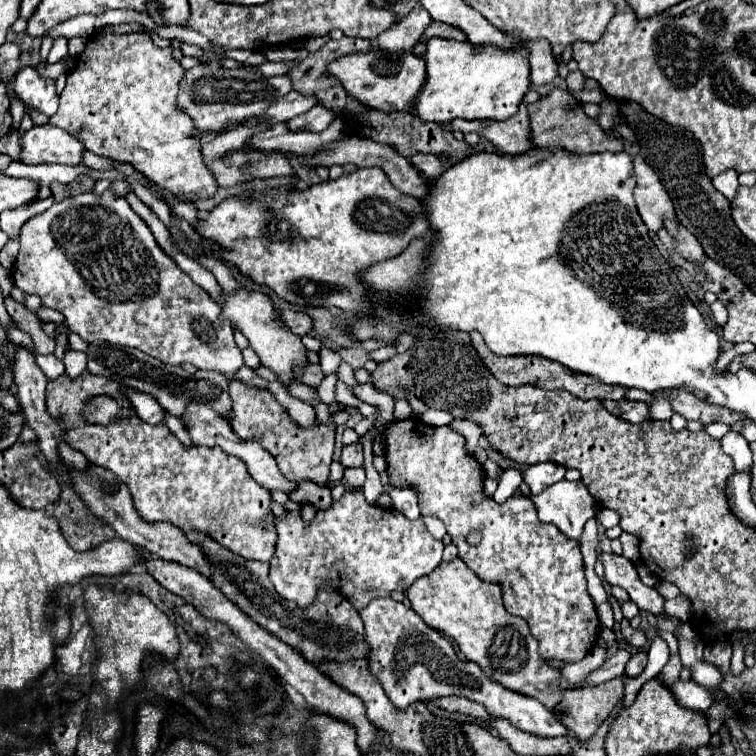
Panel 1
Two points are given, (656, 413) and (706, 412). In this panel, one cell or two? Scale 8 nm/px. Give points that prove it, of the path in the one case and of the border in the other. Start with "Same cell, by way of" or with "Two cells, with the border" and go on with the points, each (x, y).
Two cells, with the border (656, 398), (658, 398), (658, 396), (668, 396), (668, 398), (670, 398), (671, 400), (674, 412)

